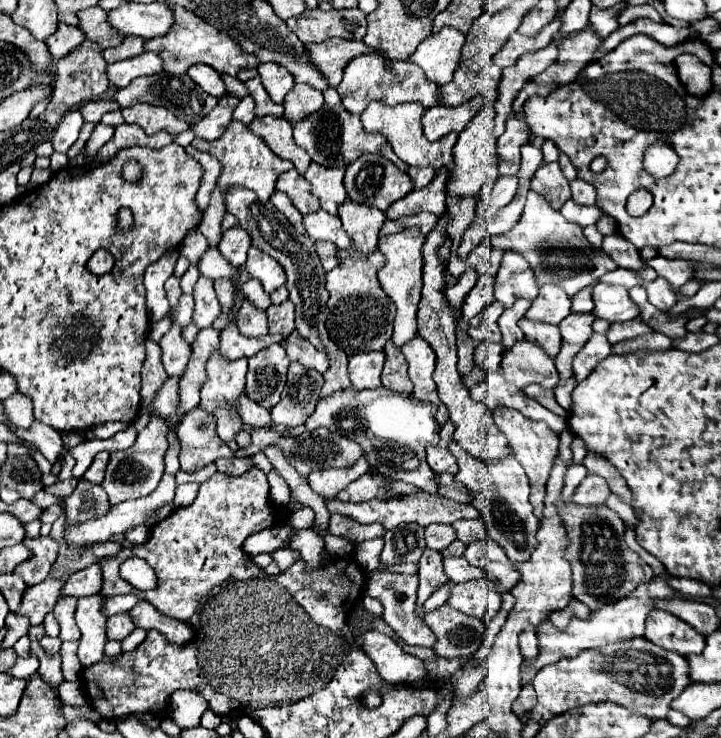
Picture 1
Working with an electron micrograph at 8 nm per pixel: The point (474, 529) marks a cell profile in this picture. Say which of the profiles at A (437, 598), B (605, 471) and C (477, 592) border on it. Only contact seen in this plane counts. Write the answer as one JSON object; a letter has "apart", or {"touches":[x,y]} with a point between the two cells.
{"A":"apart","B":"apart","C":"apart"}

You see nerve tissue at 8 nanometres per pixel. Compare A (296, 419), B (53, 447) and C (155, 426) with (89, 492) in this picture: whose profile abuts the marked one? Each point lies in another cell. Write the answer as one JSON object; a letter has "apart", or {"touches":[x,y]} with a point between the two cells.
{"A":"apart","B":"apart","C":{"touches":[106,494]}}

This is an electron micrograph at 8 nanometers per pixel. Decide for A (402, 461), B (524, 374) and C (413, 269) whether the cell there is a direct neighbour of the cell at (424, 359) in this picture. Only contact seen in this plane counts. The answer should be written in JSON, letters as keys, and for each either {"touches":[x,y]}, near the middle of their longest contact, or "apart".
{"A":{"touches":[429,403]},"B":"apart","C":{"touches":[409,340]}}

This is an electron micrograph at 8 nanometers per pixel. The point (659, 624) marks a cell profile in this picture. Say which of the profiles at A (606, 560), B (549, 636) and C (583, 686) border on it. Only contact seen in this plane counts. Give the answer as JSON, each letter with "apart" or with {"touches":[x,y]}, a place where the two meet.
{"A":"apart","B":{"touches":[646,620]},"C":{"touches":[664,648]}}

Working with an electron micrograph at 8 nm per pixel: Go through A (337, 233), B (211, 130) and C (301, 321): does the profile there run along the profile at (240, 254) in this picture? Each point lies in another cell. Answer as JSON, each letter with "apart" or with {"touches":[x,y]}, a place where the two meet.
{"A":"apart","B":"apart","C":{"touches":[246,232]}}

